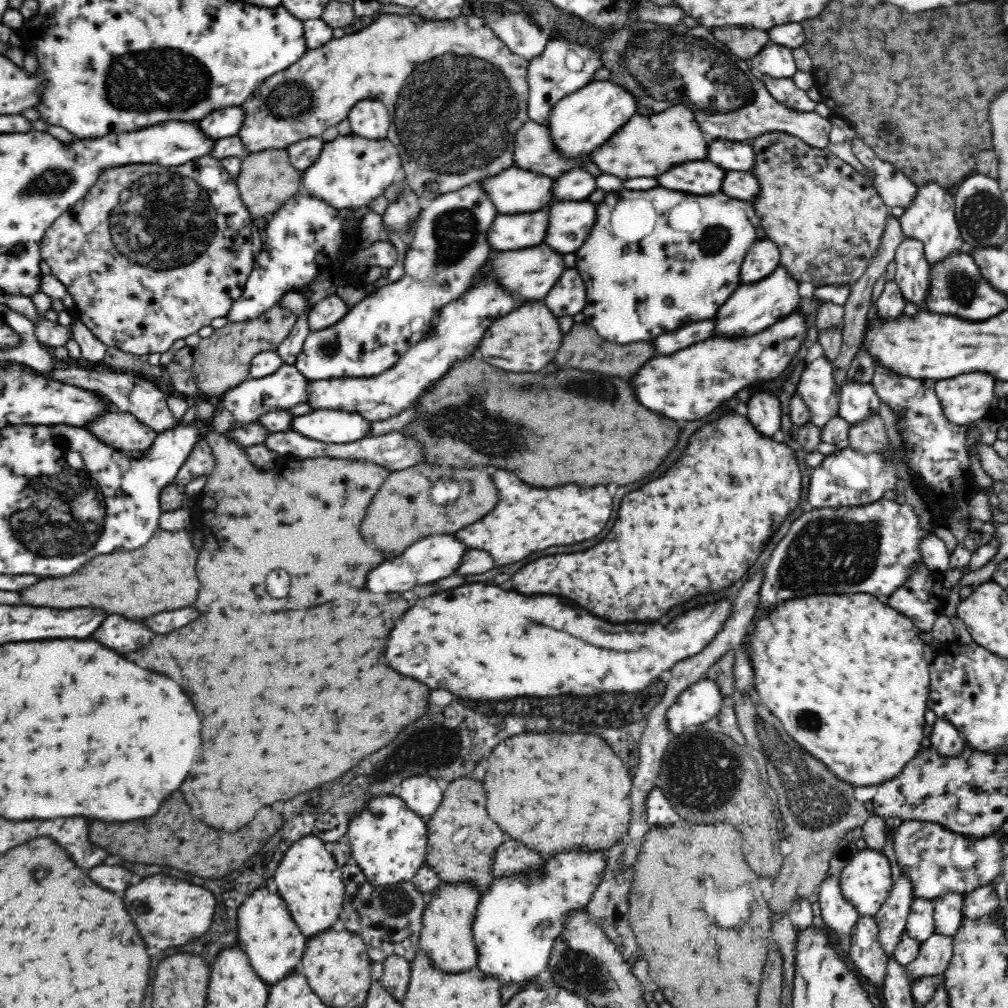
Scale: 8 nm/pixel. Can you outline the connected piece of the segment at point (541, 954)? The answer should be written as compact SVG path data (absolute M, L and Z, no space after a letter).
M568 852L568 854L558 854L558 856L552 856L552 858L546 858L543 871L541 873L530 873L527 877L524 875L508 875L499 879L494 879L489 889L480 897L478 908L476 909L475 919L473 920L473 939L476 943L476 966L482 973L486 973L490 977L498 977L500 984L511 984L530 981L535 977L544 975L547 972L547 967L550 960L550 954L552 952L552 946L556 936L560 934L562 930L562 924L564 924L564 918L568 912L572 910L578 910L582 906L587 906L590 902L590 898L596 890L596 886L602 882L604 874L604 862L606 862L606 856L608 852Z

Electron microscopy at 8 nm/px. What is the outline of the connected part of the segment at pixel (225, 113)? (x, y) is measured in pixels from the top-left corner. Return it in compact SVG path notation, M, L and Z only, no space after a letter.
M228 106L210 113L207 118L197 122L210 138L234 136L244 126L245 112L241 106Z

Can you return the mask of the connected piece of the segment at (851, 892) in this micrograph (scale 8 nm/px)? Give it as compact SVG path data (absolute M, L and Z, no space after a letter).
M866 848L858 851L837 875L842 897L852 904L860 917L873 917L888 898L893 885L890 870L890 861L884 853Z

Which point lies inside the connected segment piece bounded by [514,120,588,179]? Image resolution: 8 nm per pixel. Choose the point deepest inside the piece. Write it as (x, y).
(534, 150)

